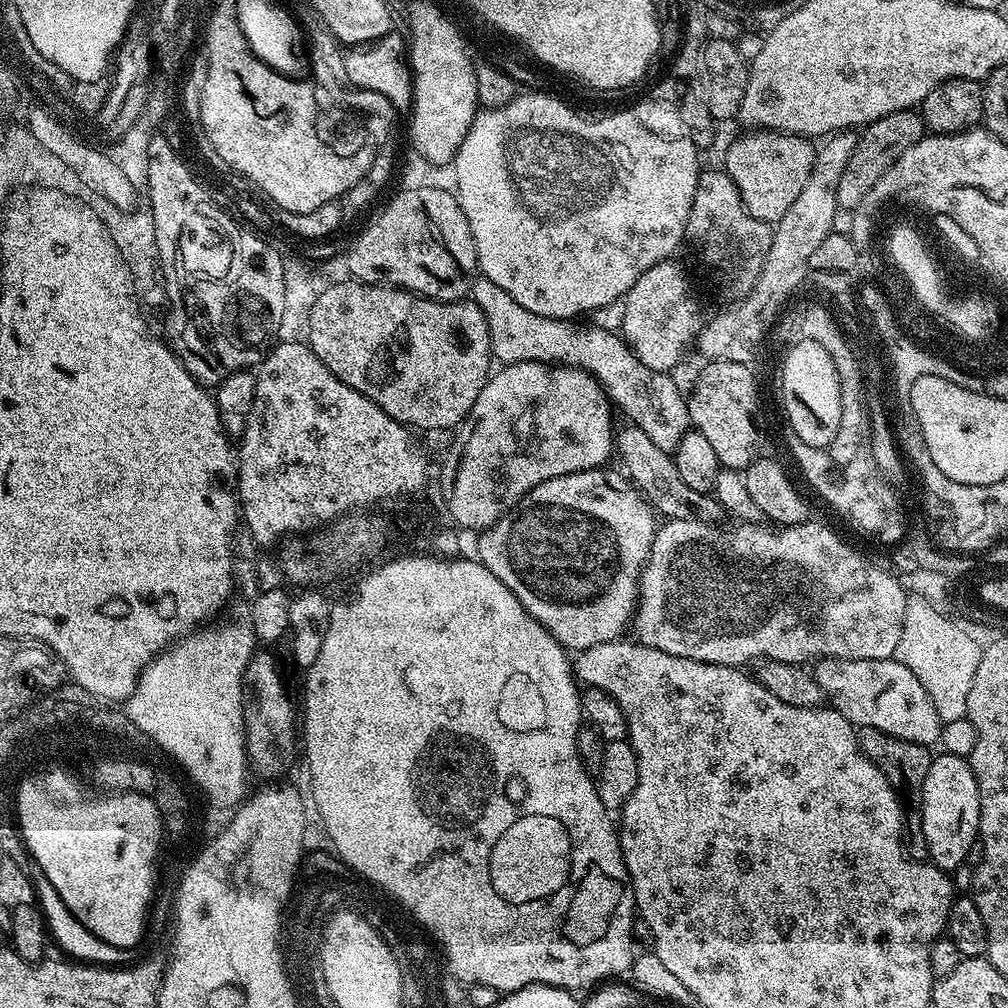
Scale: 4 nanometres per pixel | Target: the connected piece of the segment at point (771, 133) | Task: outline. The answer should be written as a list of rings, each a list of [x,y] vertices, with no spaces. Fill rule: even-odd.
[[[752,130],[749,136],[740,136],[728,148],[723,167],[740,191],[746,210],[754,218],[775,225],[790,210],[794,198],[802,194],[806,178],[816,161],[817,149],[811,139],[789,136],[779,130]],[[813,144],[813,148],[812,148]]]

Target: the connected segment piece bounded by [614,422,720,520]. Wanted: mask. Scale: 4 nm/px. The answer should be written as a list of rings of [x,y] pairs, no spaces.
[[[628,422],[620,427],[614,434],[614,450],[624,466],[623,471],[627,477],[637,486],[637,489],[647,498],[650,505],[659,515],[670,516],[672,520],[687,519],[697,508],[702,508],[706,516],[718,516],[720,508],[712,506],[711,495],[694,491],[678,472],[675,459],[655,446],[642,428]]]

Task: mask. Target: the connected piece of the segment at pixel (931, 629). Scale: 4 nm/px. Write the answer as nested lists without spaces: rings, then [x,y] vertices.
[[[920,604],[920,619],[907,615],[903,632],[895,648],[893,659],[906,666],[914,674],[934,702],[935,712],[941,723],[948,724],[967,715],[966,701],[974,682],[983,647],[977,637],[966,637],[958,628]]]

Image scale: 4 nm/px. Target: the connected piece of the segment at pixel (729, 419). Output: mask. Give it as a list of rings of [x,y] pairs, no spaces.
[[[713,360],[703,365],[700,377],[687,397],[691,427],[710,442],[718,462],[725,469],[743,470],[757,459],[758,441],[753,427],[753,387],[755,371],[738,362]]]

